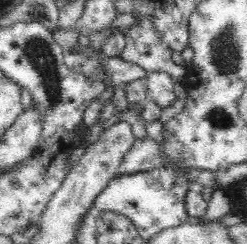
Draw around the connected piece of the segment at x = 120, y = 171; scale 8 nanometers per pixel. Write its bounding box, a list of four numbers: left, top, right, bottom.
[116,139,163,177]

